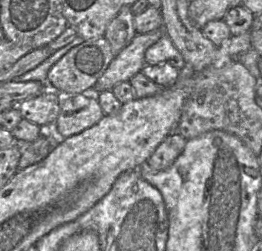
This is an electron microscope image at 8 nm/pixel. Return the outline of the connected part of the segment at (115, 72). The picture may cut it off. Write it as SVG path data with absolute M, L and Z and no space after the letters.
M163 29L148 33L136 33L131 42L123 48L109 63L104 74L97 80L92 92L98 94L112 88L120 82L129 81L146 64L145 51L164 34Z

